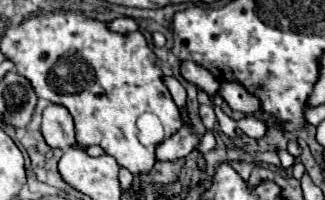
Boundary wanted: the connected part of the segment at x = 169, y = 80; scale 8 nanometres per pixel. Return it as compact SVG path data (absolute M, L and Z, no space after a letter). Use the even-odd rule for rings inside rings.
M164 76L164 80L166 80L166 86L168 86L172 98L174 100L184 100L184 108L186 108L186 90L184 90L184 86L174 76Z

